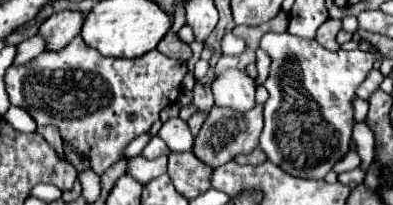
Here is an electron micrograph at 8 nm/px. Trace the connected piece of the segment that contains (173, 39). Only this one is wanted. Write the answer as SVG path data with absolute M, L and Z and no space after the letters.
M167 32L163 36L163 40L157 44L157 50L169 58L181 58L181 60L189 60L191 58L191 48L189 44L181 42L173 32Z

